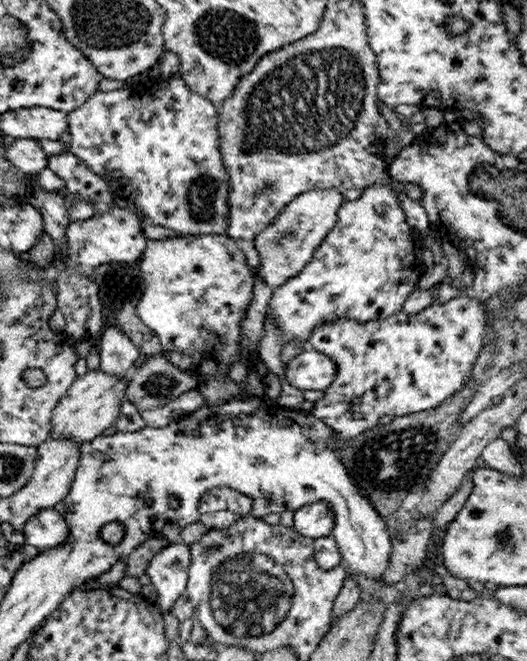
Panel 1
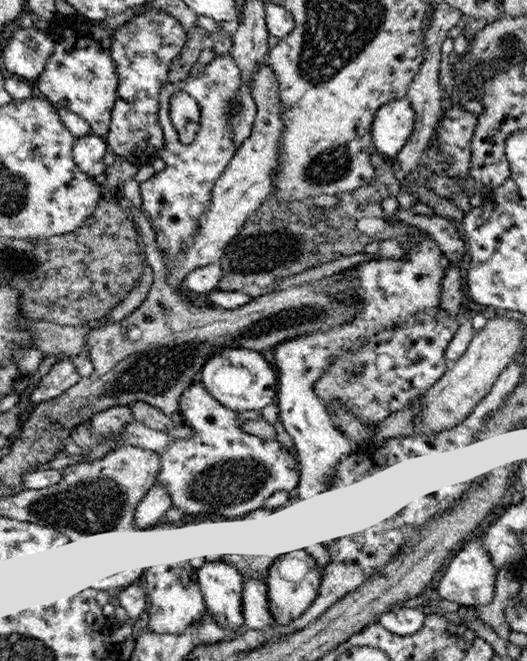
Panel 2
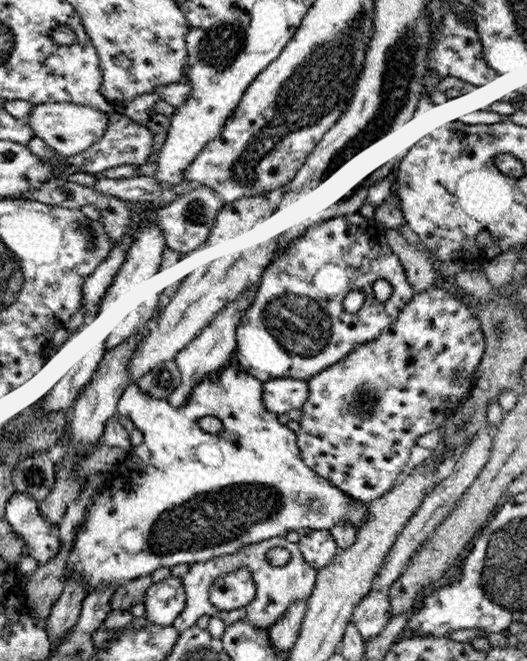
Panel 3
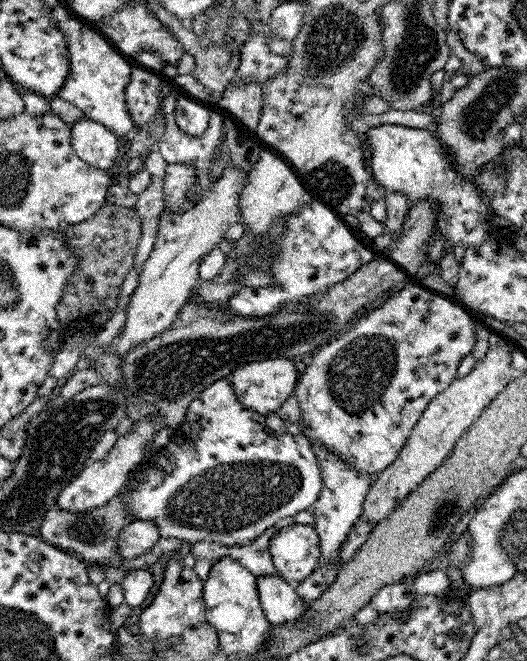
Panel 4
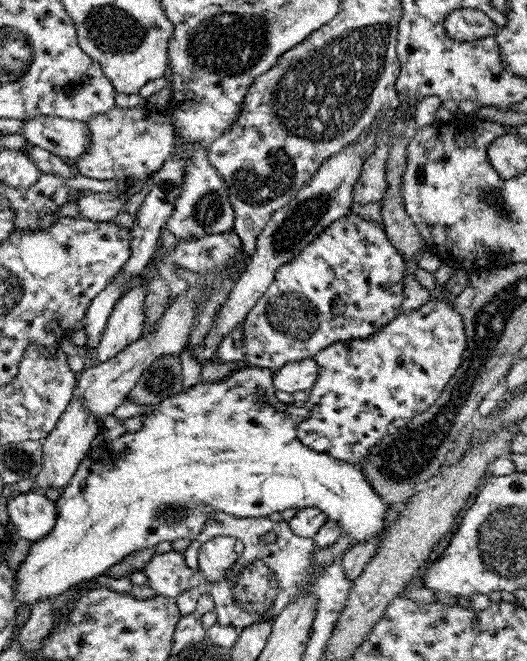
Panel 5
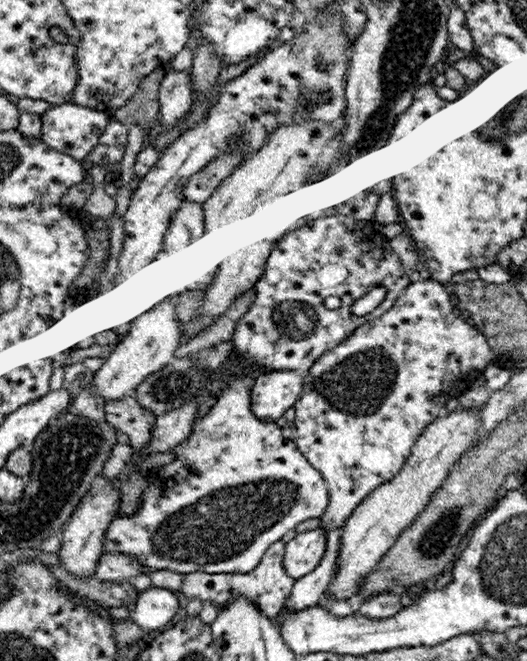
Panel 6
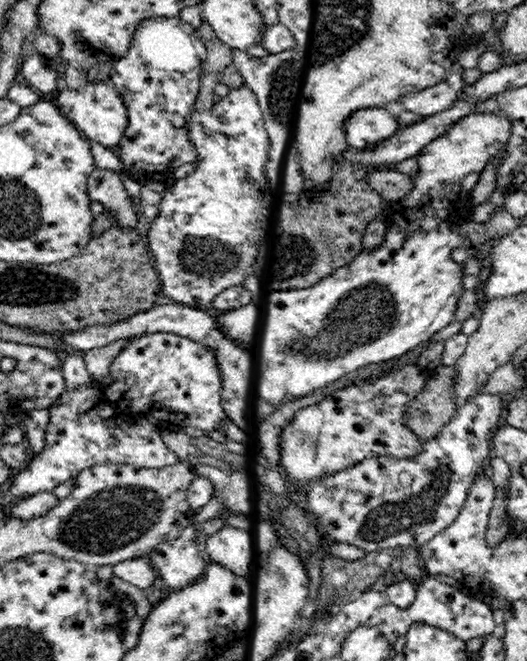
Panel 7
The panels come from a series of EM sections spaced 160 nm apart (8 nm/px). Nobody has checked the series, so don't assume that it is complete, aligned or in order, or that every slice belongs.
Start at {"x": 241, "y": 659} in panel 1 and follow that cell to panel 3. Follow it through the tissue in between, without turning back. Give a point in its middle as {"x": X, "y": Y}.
{"x": 283, "y": 634}

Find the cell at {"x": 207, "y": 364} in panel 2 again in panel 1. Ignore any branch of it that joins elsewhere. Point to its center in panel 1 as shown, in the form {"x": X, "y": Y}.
{"x": 307, "y": 371}

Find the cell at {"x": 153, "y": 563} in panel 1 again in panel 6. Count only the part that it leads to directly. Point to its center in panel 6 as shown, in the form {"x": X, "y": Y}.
{"x": 154, "y": 609}

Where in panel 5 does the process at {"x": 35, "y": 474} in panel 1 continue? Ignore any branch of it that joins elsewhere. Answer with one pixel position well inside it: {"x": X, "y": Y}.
{"x": 63, "y": 449}

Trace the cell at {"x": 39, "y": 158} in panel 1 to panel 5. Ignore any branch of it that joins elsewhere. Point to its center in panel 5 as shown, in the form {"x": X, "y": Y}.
{"x": 11, "y": 168}

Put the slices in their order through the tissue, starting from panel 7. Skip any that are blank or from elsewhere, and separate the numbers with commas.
7, 2, 4, 6, 3, 5, 1

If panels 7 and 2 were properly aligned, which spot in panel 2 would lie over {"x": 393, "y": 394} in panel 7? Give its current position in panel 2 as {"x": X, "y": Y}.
{"x": 403, "y": 384}

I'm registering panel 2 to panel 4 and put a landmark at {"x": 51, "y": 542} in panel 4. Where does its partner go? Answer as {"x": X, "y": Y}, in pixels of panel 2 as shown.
{"x": 43, "y": 523}

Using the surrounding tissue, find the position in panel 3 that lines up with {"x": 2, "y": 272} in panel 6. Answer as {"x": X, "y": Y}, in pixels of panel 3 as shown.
{"x": 2, "y": 269}

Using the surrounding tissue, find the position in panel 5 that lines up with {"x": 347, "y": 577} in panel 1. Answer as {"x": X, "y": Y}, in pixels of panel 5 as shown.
{"x": 343, "y": 571}

